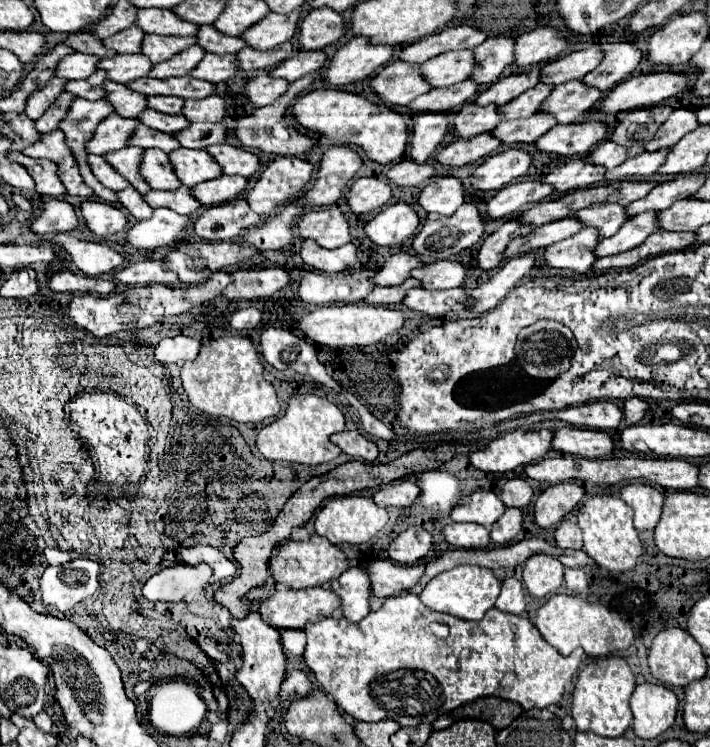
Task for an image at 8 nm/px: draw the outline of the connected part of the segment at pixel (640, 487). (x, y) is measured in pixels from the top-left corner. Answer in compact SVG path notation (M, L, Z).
M633 482L621 486L621 498L633 508L633 520L637 530L653 530L655 524L659 522L661 516L661 506L663 506L663 492L649 484Z

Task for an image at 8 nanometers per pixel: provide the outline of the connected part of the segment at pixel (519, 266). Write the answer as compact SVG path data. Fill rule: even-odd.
M527 252L523 256L515 256L509 262L501 264L501 268L481 286L471 290L471 296L477 300L475 304L467 302L467 308L475 310L475 312L487 312L491 308L495 308L505 294L515 288L523 276L527 276L531 272L531 268L535 266L535 254Z

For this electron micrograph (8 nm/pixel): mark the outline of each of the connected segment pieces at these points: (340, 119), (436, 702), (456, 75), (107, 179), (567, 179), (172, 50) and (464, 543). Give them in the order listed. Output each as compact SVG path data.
M317 88L313 92L307 92L295 102L293 116L303 128L323 132L329 138L343 144L361 146L367 158L381 164L391 164L393 160L401 158L409 142L405 114L395 112L383 104L373 104L363 94L357 92L347 92L337 88L321 88L321 90Z
M413 592L387 598L377 612L369 612L361 622L349 622L347 618L323 618L307 622L303 632L307 636L303 652L305 664L319 680L323 692L331 696L343 712L363 722L391 718L401 726L431 724L445 712L483 696L517 702L523 710L543 710L561 700L567 684L577 674L583 656L581 648L569 656L561 656L543 640L543 636L539 636L539 630L525 616L505 614L491 608L479 622L459 620L451 614L429 610Z
M473 50L443 52L423 62L421 68L423 68L423 76L427 76L433 88L453 86L471 76L471 72L475 70L475 54Z
M89 154L89 164L95 172L95 176L111 190L123 190L123 188L129 188L129 180L123 178L119 172L115 172L115 168L111 168L111 164L103 158L103 156L95 156L95 154Z
M575 158L559 168L555 168L551 174L547 174L543 180L555 188L555 192L565 194L569 190L589 188L593 184L603 182L607 168L587 162L585 158Z
M147 34L143 40L143 54L153 62L165 62L169 58L173 58L175 54L183 52L185 48L197 44L197 36L187 36L187 38L179 38L179 36L155 36L155 34Z
M447 524L443 528L445 540L455 548L485 548L489 546L489 530L481 524Z

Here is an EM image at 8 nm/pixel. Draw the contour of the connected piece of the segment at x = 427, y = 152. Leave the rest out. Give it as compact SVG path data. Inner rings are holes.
M423 112L415 118L411 138L411 158L415 162L427 162L449 136L451 126L447 124L447 118L449 114L445 112Z

